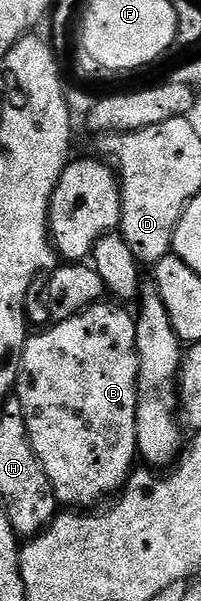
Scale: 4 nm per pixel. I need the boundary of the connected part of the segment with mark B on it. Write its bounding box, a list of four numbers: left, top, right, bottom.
[16,301,139,509]

